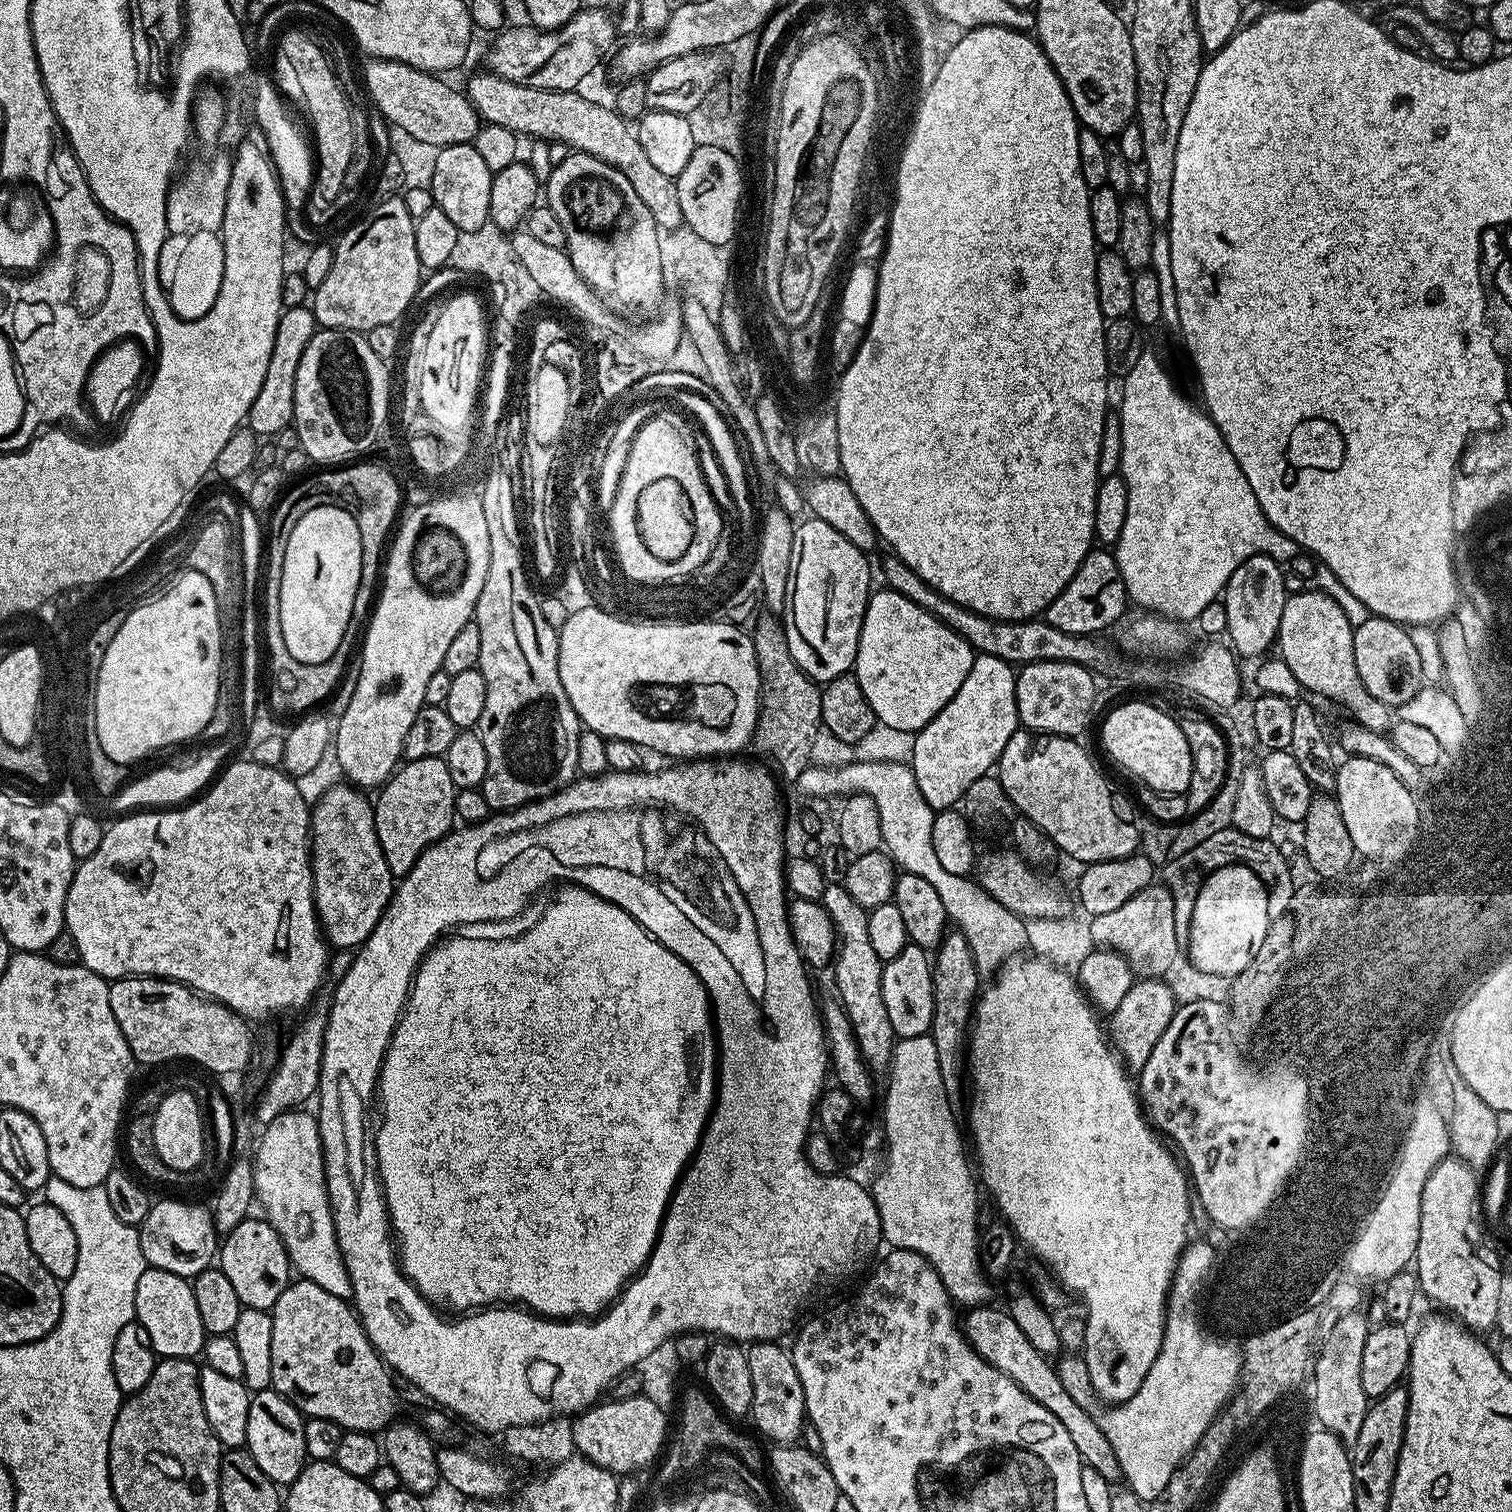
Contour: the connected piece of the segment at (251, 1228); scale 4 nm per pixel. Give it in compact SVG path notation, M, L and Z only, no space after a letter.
M246 1218L223 1237L218 1248L218 1266L230 1278L241 1305L270 1310L290 1283L290 1261L282 1238L267 1219Z

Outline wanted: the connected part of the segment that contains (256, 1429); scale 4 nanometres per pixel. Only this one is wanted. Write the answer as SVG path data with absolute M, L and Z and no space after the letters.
M274 1390L252 1392L249 1402L249 1421L246 1422L246 1450L262 1466L262 1474L269 1476L278 1486L292 1484L306 1463L306 1438L304 1437L305 1417L284 1396L279 1396Z

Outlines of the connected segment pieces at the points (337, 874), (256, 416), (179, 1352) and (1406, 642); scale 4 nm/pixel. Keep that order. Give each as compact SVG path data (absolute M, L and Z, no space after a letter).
M344 784L326 789L310 812L312 895L316 897L316 915L327 943L333 949L356 950L374 930L392 899L394 877L378 842L373 801L367 800L363 791Z
M311 307L284 308L274 334L274 350L270 350L270 366L266 366L266 378L262 378L262 390L258 390L258 398L250 406L246 417L247 427L260 438L276 438L284 427L293 423L294 414L294 382L298 378L298 362L302 362L302 354L310 342L310 338L318 330L316 315Z
M145 1267L138 1280L136 1291L136 1319L150 1334L152 1350L160 1358L196 1358L203 1353L206 1333L202 1317L198 1315L198 1302L194 1302L194 1290L185 1277L170 1274L170 1270Z
M1369 615L1368 620L1354 628L1354 666L1362 686L1378 698L1378 702L1399 706L1413 699L1422 687L1422 667L1417 647L1411 642L1409 629L1395 624L1385 616Z

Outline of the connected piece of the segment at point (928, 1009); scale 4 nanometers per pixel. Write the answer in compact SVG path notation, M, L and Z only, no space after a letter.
M907 943L893 960L884 964L882 974L882 998L886 1002L886 1014L890 1014L890 1026L899 1039L929 1035L934 1018L934 1002L938 992L932 989L934 968L930 956L917 944Z

